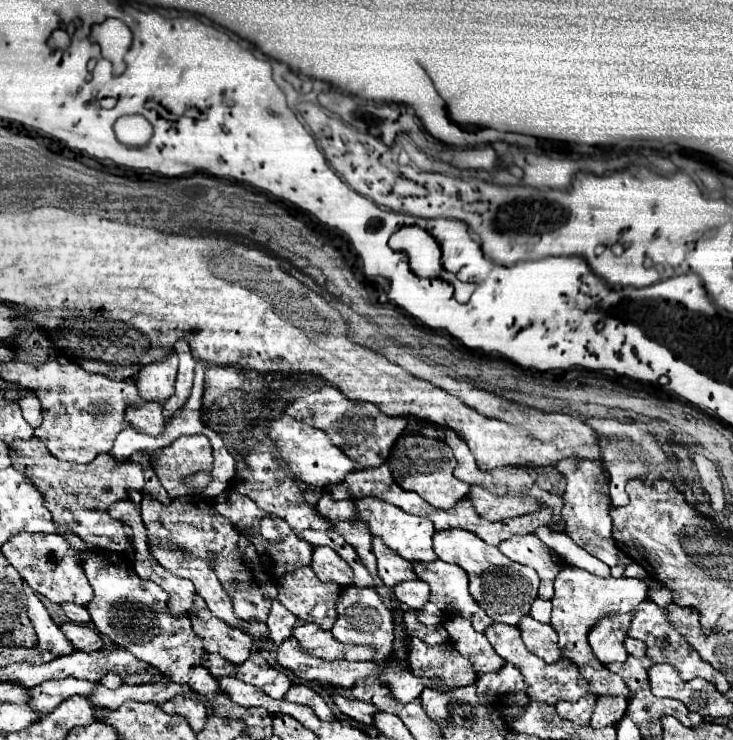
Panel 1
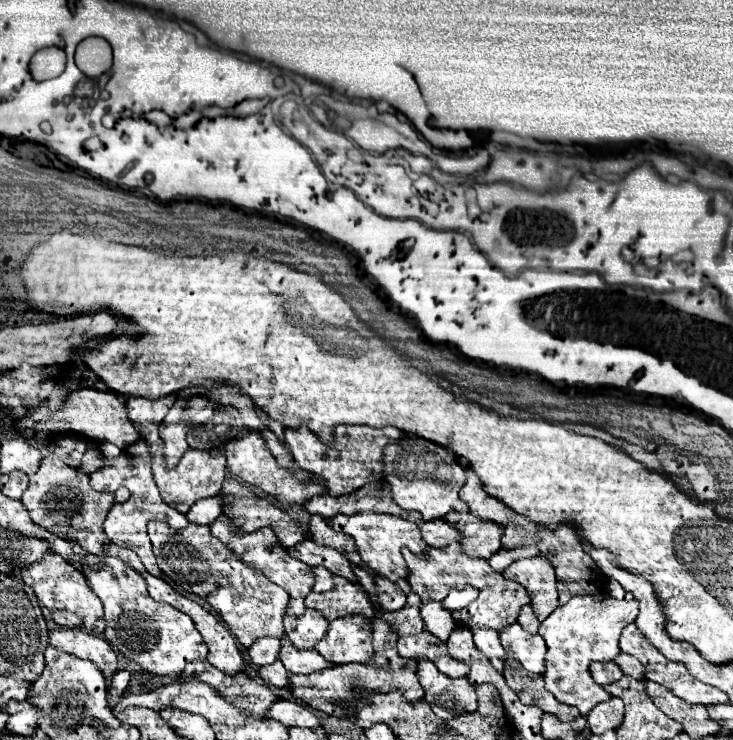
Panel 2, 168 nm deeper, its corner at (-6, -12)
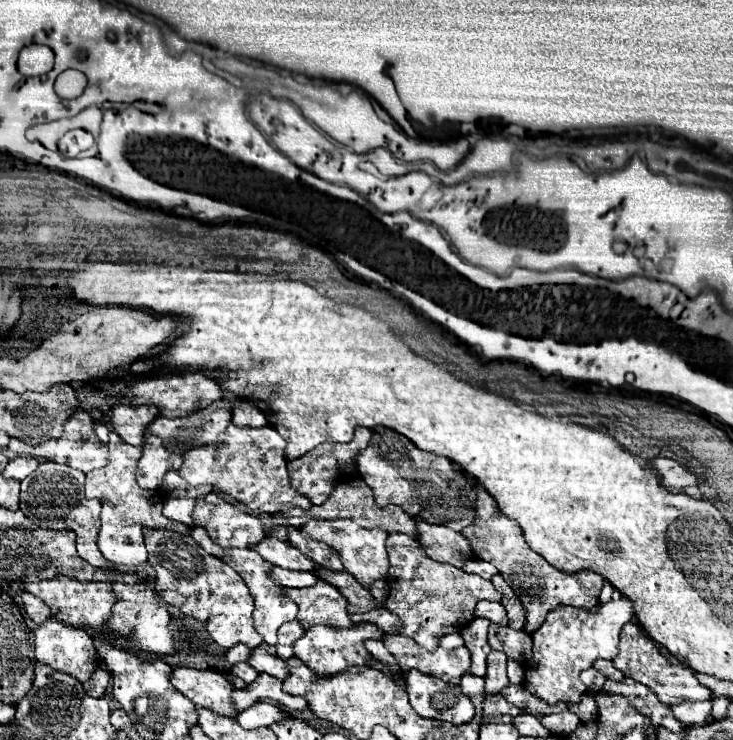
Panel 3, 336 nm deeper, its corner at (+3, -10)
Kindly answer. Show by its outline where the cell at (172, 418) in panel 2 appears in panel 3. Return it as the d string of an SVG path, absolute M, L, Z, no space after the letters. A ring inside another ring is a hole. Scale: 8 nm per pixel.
M147 434L143 456L141 456L139 468L137 468L139 486L143 486L147 490L157 490L163 482L165 472L177 470L181 466L181 462L183 462L181 454L169 452L163 446L163 442L159 442L159 438L155 438L155 434Z

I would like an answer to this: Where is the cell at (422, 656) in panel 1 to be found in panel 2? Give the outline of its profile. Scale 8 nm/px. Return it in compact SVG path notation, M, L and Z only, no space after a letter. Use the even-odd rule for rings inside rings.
M430 660L418 662L418 678L424 688L424 700L438 718L448 720L478 708L476 690L466 678L452 680L438 672Z

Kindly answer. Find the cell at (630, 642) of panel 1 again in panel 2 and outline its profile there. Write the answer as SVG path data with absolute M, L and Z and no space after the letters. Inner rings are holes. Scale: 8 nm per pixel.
M618 654L614 660L620 666L620 670L624 672L624 676L630 676L630 678L636 678L636 680L640 680L644 676L644 668L642 668L642 664L634 656Z

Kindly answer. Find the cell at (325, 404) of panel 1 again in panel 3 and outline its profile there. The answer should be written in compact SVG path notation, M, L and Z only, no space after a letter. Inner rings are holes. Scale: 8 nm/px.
M359 426L355 430L355 438L349 444L329 444L329 442L325 442L325 444L317 446L315 450L299 456L297 460L289 460L287 462L287 470L289 470L289 478L291 478L293 488L297 492L301 492L303 496L307 496L313 504L323 504L329 498L331 490L343 478L341 466L355 466L357 464L357 454L361 454L367 448L371 436L373 436L371 430Z

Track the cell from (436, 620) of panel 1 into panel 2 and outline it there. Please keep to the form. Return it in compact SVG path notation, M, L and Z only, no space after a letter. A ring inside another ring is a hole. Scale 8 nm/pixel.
M414 594L408 596L406 606L402 610L382 612L380 616L390 624L390 628L398 632L398 636L412 636L424 630L424 620L420 616L420 598L416 598Z

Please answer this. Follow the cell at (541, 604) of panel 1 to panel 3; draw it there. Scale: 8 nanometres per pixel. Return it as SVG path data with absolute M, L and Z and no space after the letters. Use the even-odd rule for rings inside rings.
M477 602L477 608L475 608L475 616L483 616L499 626L507 626L509 624L509 618L507 618L507 610L503 608L501 602Z

